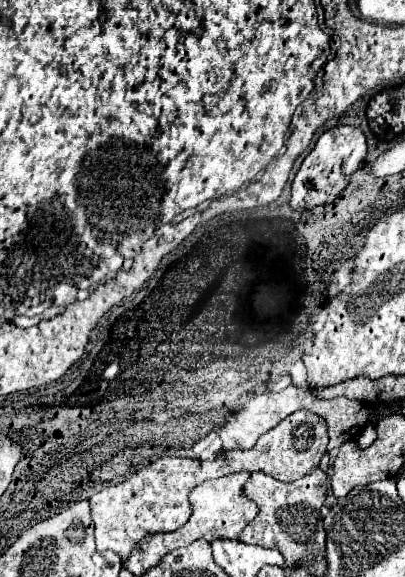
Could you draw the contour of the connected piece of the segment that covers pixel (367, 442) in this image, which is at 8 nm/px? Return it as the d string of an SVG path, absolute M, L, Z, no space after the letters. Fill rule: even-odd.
M366 424L359 434L356 436L358 447L365 449L369 447L377 438L376 430L373 424Z

